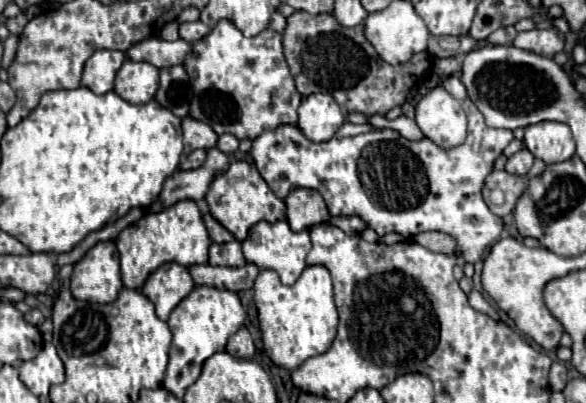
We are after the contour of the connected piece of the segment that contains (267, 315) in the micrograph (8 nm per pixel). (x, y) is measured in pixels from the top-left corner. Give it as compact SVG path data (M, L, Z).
M307 266L293 286L281 284L279 276L273 270L261 270L253 292L254 304L259 310L258 320L265 354L277 366L293 372L307 358L323 354L331 346L337 334L339 316L333 302L333 284L327 268Z

